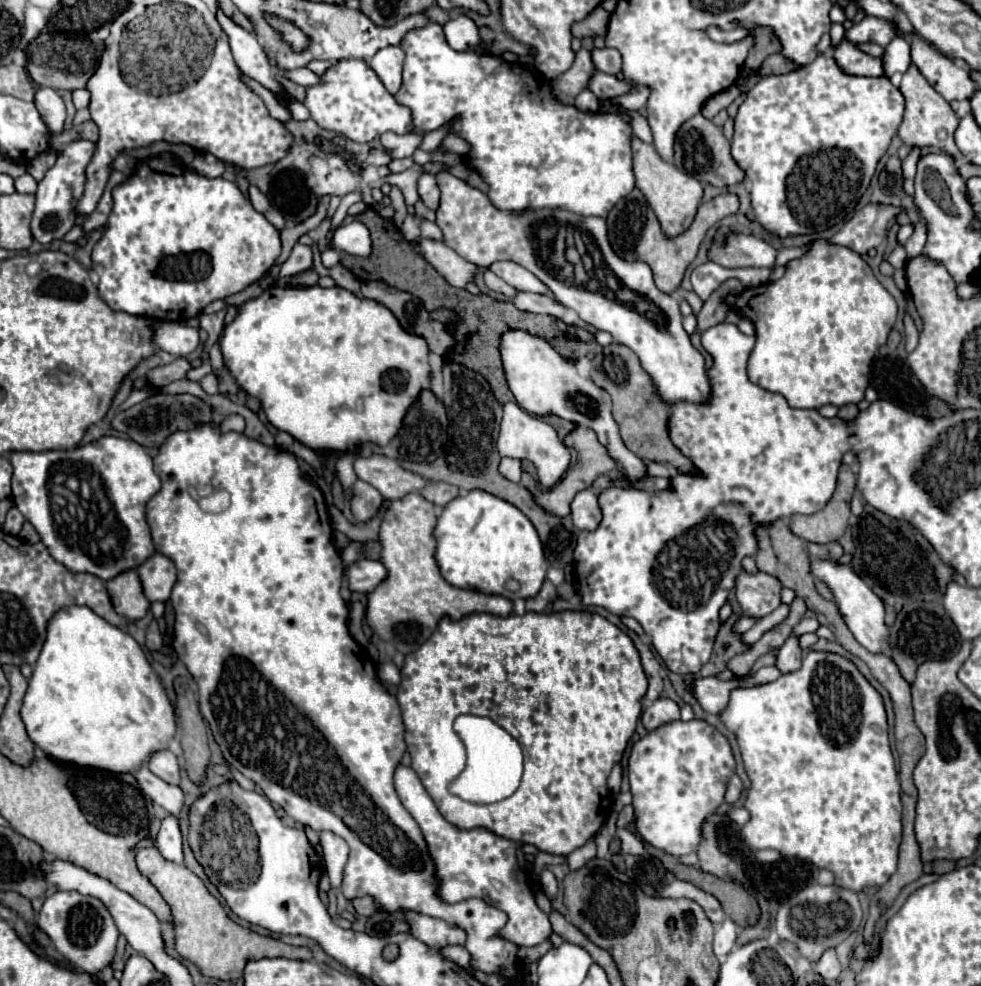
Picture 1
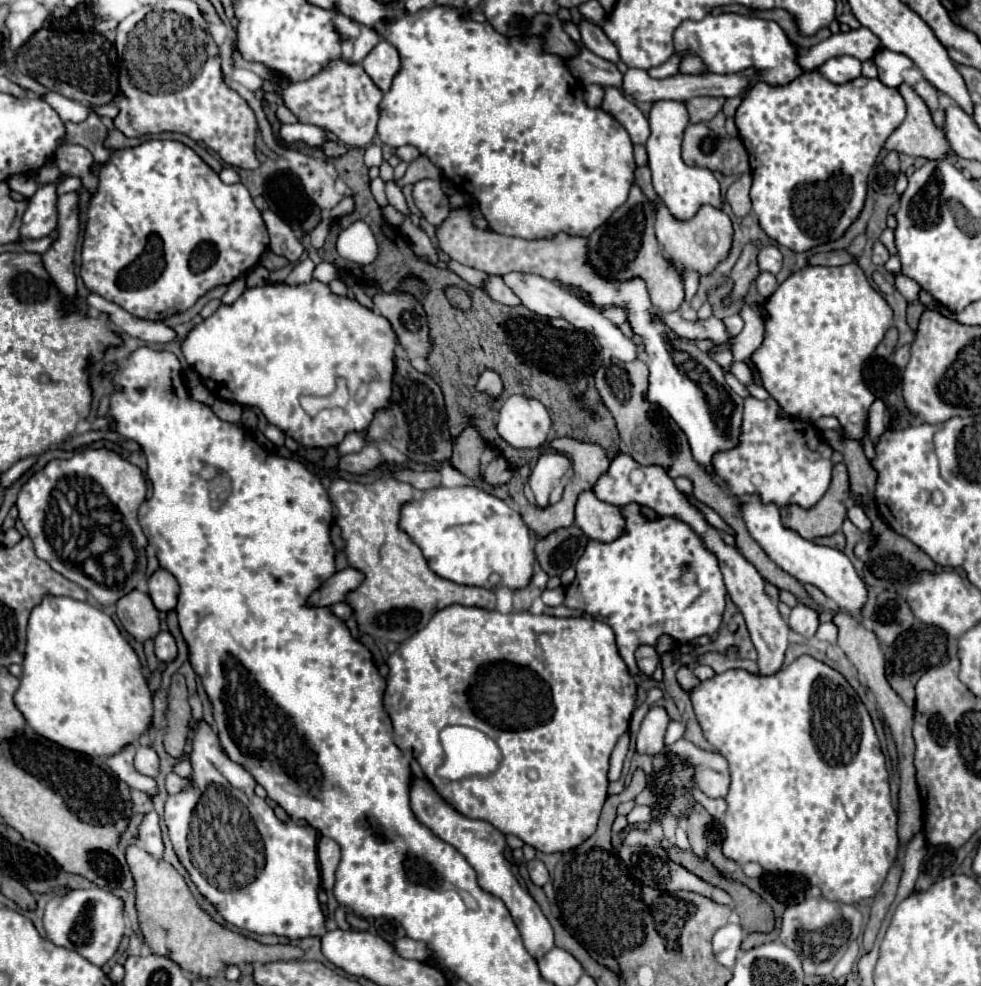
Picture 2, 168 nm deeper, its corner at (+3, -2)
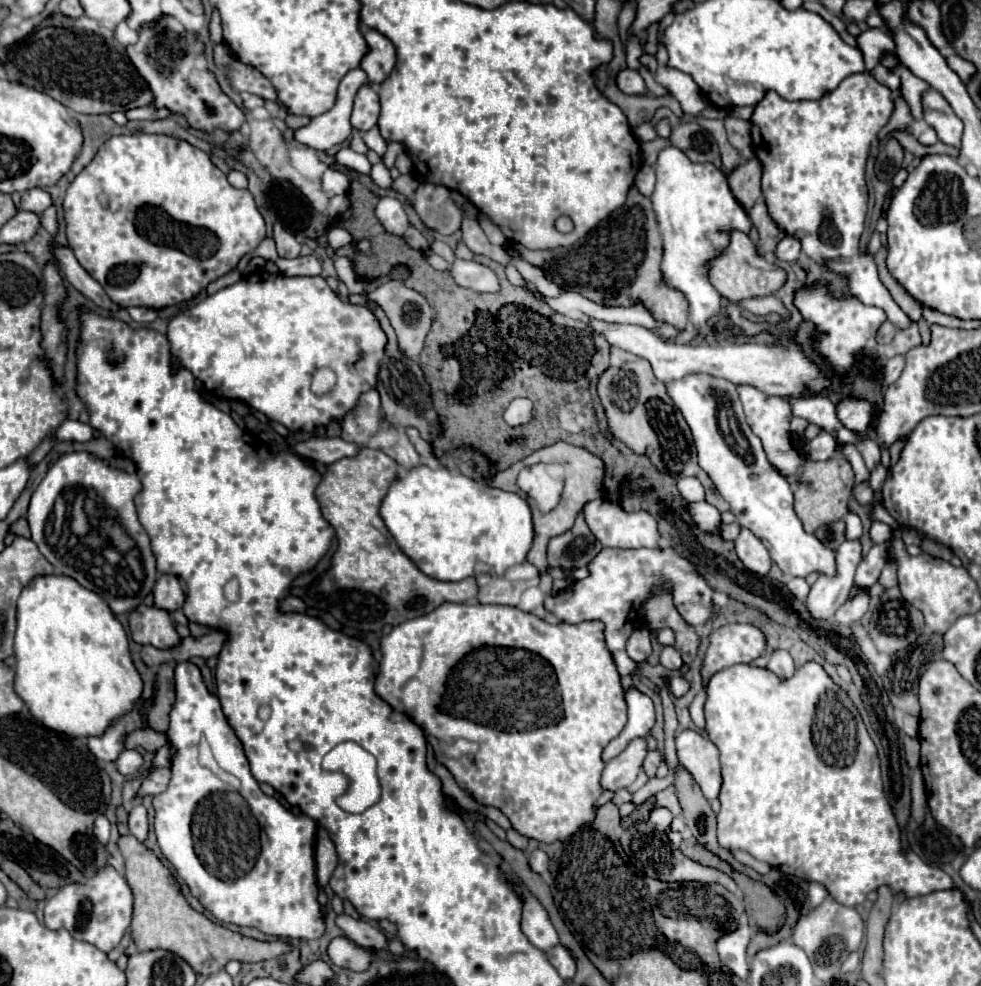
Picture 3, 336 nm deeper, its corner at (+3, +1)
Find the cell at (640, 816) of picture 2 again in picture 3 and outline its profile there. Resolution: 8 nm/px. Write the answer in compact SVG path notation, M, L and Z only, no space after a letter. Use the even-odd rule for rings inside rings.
M656 806L656 808L650 810L650 820L648 822L656 828L666 828L672 822L672 814L670 814L670 810Z

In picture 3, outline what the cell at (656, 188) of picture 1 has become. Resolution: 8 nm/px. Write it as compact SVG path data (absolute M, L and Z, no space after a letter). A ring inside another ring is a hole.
M732 230L730 232L730 242L728 246L714 256L712 260L708 260L708 280L712 282L712 286L730 302L738 302L742 298L754 298L754 296L768 296L772 292L776 292L784 280L786 280L786 272L782 268L778 268L772 260L768 258L760 258L756 254L756 246L754 242L740 230Z

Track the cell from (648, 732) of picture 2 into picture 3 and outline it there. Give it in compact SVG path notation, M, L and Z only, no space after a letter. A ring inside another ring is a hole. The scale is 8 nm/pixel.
M634 738L620 756L616 756L612 762L606 762L606 768L602 772L602 788L620 790L630 786L636 780L646 754L646 738Z

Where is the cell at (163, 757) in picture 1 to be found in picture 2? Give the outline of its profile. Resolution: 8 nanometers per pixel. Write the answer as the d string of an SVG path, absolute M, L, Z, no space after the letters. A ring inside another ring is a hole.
M140 745L136 749L136 755L134 755L134 769L142 775L156 777L158 775L158 755L156 755L156 751L152 747Z

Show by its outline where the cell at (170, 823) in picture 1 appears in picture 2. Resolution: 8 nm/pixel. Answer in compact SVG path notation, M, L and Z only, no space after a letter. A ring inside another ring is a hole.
M156 811L144 815L138 827L138 841L140 845L154 857L162 857L162 837L160 837L160 823Z

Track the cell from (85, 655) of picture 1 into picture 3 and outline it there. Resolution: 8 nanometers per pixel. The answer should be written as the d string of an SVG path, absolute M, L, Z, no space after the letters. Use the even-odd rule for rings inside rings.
M64 576L34 578L18 598L18 628L16 628L16 680L14 690L30 708L32 716L50 730L72 738L92 738L104 734L112 722L132 712L142 696L142 678L132 662L130 646L122 624L108 604L90 590L84 590L76 580Z

